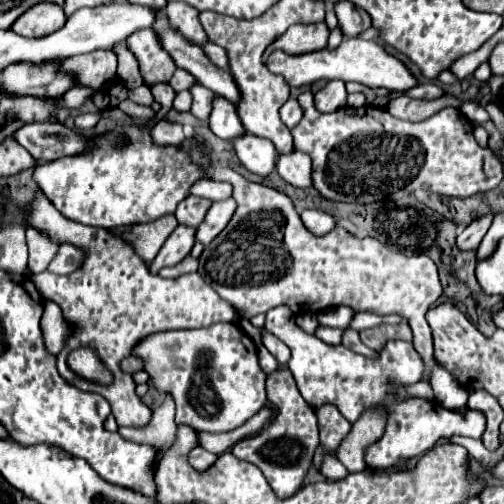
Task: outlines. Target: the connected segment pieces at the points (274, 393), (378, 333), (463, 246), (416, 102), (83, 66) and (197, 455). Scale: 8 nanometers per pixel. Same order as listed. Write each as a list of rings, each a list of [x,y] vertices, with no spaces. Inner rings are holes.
[[[282,367],[268,375],[266,393],[268,393],[268,403],[274,407],[274,419],[260,433],[238,441],[232,447],[232,453],[238,459],[244,459],[260,467],[274,493],[280,499],[286,499],[292,497],[302,487],[302,481],[312,465],[318,447],[318,421],[314,409],[300,395],[296,381],[288,369]]]
[[[402,321],[398,325],[380,325],[380,327],[374,327],[374,329],[360,331],[360,337],[362,337],[364,345],[368,345],[374,351],[380,351],[390,339],[410,341],[410,327],[408,327],[406,321]]]
[[[484,215],[484,217],[472,221],[472,223],[458,235],[458,239],[456,239],[458,249],[460,249],[460,251],[476,251],[478,245],[480,245],[480,241],[482,241],[482,237],[486,235],[490,223],[492,223],[492,215]]]
[[[406,95],[398,97],[398,99],[392,99],[386,107],[388,113],[392,113],[394,117],[398,119],[404,119],[404,121],[424,121],[428,119],[432,113],[440,111],[444,105],[452,105],[452,107],[460,107],[460,99],[458,97],[452,97],[452,95],[444,95],[436,101],[424,101],[424,99],[410,99]]]
[[[96,50],[90,53],[68,57],[62,61],[62,71],[76,77],[76,85],[86,85],[96,90],[108,89],[116,81],[118,55],[110,50]]]
[[[196,447],[196,449],[192,449],[192,453],[190,453],[188,459],[190,459],[190,465],[192,465],[194,469],[208,469],[208,467],[214,463],[216,455],[208,453],[208,451],[202,449],[202,447]]]

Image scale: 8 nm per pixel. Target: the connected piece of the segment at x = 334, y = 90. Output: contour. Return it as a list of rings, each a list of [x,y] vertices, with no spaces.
[[[341,80],[330,81],[314,95],[316,109],[324,111],[324,113],[336,111],[336,109],[340,109],[340,107],[346,105],[347,95],[345,82]]]

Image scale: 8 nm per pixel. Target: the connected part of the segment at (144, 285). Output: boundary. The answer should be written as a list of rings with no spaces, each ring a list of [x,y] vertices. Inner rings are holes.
[[[42,193],[34,199],[30,223],[34,229],[46,231],[56,241],[74,243],[86,251],[84,265],[72,275],[42,273],[30,277],[36,289],[42,293],[42,297],[58,303],[64,311],[64,317],[74,325],[72,337],[58,353],[60,375],[82,391],[100,393],[112,405],[112,413],[118,425],[134,425],[134,427],[146,425],[150,421],[152,411],[136,395],[136,383],[132,375],[120,371],[118,361],[128,357],[134,345],[152,333],[208,327],[220,321],[234,321],[236,317],[234,307],[228,305],[198,273],[180,275],[178,279],[164,279],[160,275],[152,275],[148,263],[140,259],[130,249],[128,243],[106,233],[104,229],[86,227],[66,219]],[[80,347],[90,347],[102,357],[102,363],[114,375],[114,381],[110,385],[88,381],[68,367],[66,359],[70,351]]]

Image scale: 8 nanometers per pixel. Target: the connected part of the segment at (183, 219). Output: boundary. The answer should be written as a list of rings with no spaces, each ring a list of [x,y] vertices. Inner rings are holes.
[[[188,197],[188,201],[182,201],[176,209],[176,219],[178,223],[182,225],[188,225],[188,227],[198,227],[204,217],[206,217],[206,211],[208,207],[212,205],[212,201],[208,199],[202,199],[202,197]]]

